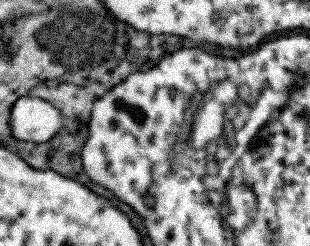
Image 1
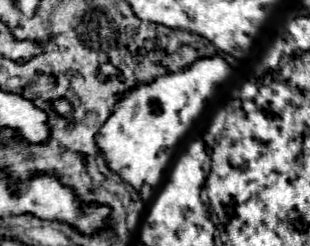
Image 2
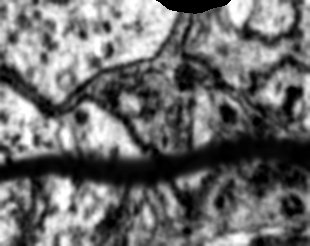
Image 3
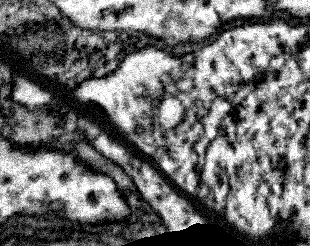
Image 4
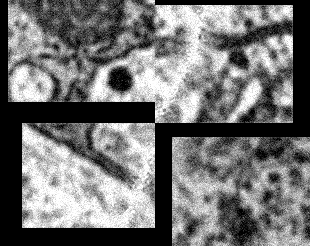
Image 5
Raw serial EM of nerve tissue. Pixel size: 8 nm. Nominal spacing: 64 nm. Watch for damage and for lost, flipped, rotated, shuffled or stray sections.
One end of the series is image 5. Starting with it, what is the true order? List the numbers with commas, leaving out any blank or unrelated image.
5, 1, 4, 2, 3

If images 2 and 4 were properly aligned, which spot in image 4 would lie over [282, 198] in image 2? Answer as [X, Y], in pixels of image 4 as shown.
[268, 210]

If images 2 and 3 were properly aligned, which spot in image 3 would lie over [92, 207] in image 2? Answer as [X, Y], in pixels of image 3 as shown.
[187, 203]

